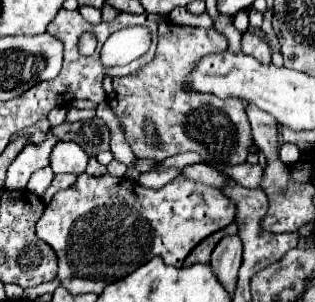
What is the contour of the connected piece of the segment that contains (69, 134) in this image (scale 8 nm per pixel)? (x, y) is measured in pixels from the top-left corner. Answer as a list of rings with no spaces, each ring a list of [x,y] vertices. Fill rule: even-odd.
[[[87,120],[87,122],[63,122],[59,126],[51,126],[53,136],[59,140],[73,140],[77,142],[89,156],[97,156],[99,152],[109,150],[111,130],[99,120]]]

